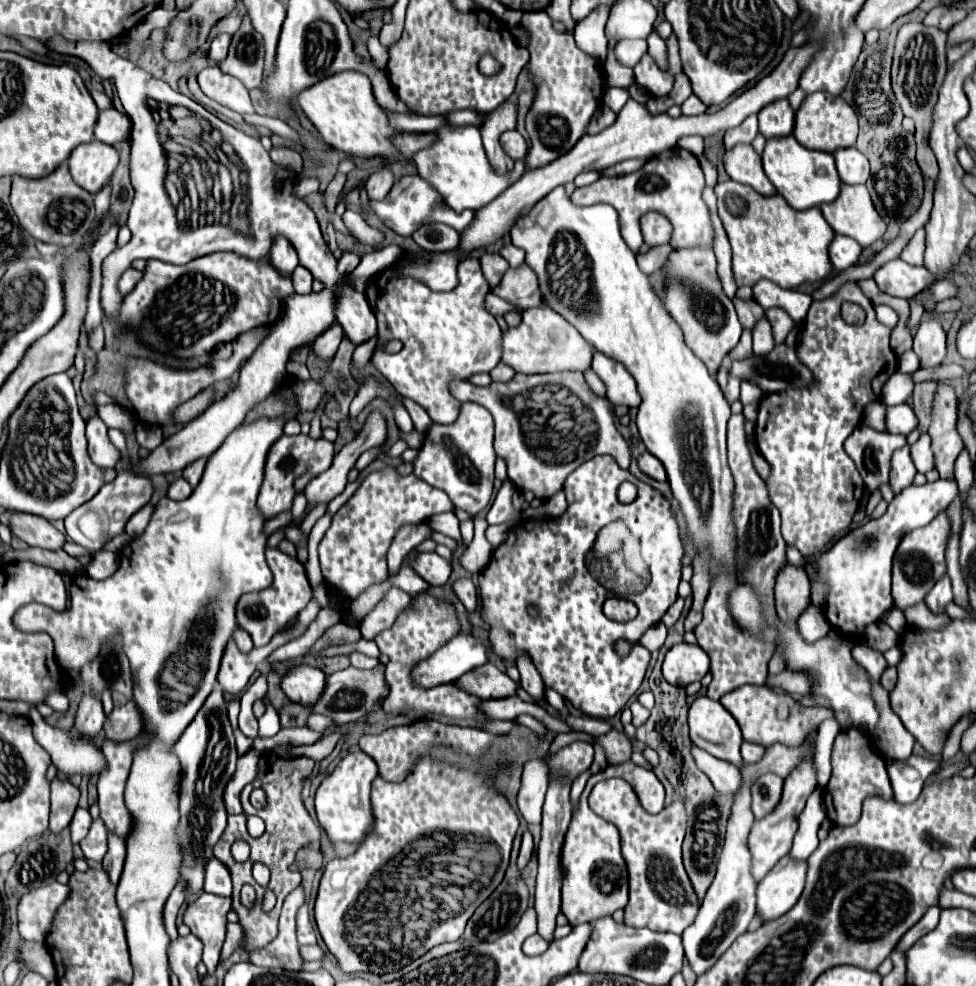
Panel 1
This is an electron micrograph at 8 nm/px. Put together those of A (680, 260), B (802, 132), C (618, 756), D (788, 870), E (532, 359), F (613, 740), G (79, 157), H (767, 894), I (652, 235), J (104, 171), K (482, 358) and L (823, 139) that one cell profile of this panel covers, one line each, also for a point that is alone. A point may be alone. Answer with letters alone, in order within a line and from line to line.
A
B L
C F
D H
E
G J
I
K

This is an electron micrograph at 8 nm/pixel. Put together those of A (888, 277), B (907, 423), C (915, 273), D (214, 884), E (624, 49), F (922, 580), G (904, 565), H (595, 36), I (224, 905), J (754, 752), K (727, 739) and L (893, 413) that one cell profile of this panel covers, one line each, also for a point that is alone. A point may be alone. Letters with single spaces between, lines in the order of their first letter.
A C
B L
D
E
F G
H
I
J
K

